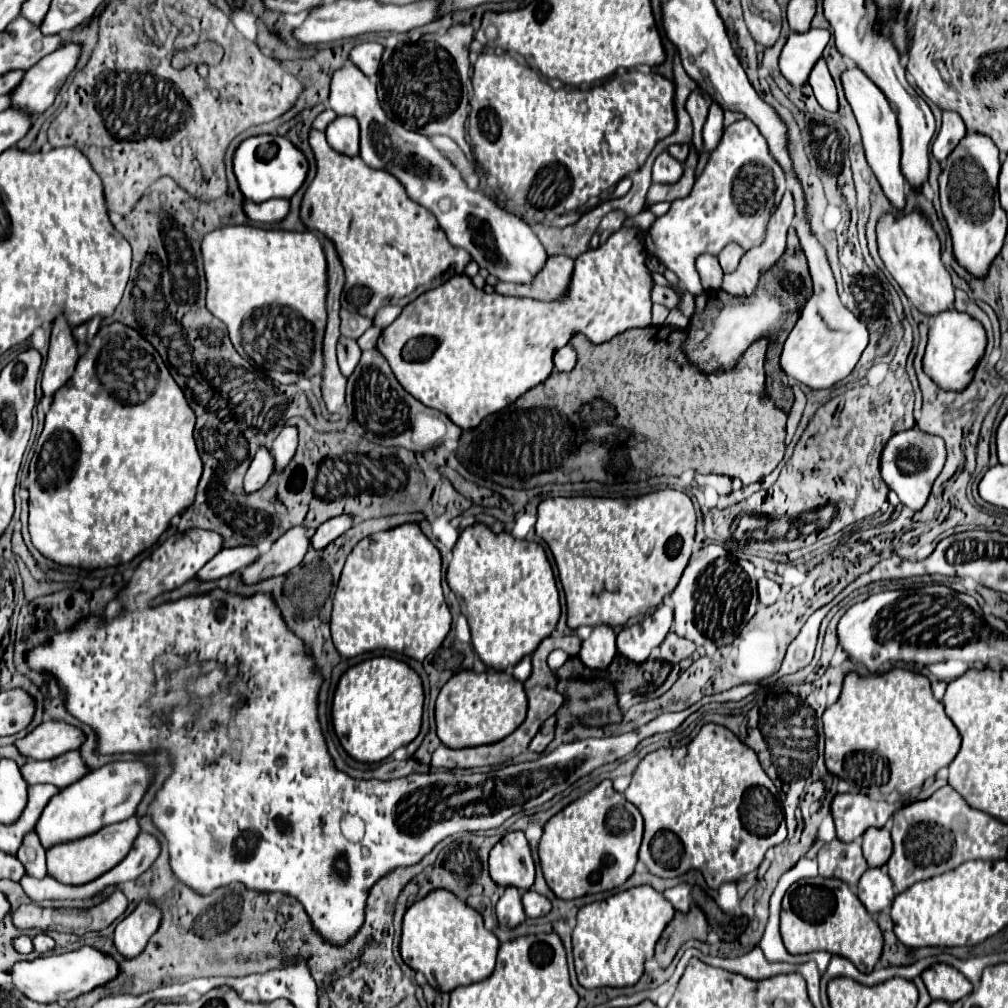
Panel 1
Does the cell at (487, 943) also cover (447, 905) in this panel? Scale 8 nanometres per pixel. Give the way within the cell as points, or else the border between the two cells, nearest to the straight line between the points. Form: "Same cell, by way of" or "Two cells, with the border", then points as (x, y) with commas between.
Same cell, by way of (480, 924), (475, 915)

